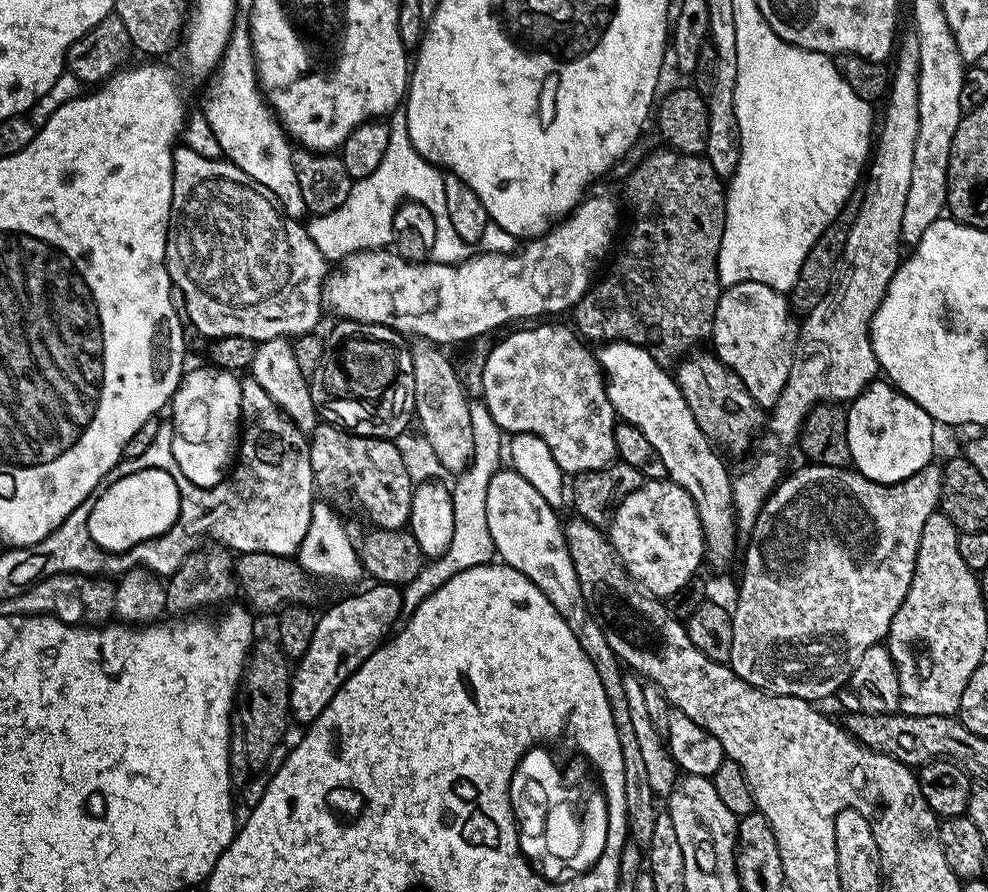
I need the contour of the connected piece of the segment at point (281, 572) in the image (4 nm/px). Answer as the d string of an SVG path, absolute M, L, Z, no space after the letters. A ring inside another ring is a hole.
M242 552L234 560L234 580L244 591L247 607L260 612L279 613L281 608L316 606L320 600L321 581L308 575L299 559L265 552Z

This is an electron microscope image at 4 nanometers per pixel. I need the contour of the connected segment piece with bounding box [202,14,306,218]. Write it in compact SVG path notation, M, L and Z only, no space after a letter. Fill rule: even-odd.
M237 15L228 45L214 69L214 75L216 77L208 88L208 101L202 105L202 111L218 138L223 155L250 174L254 182L274 193L287 216L303 217L306 209L298 190L298 178L294 174L294 148L261 89L260 77L256 75L252 25L247 15Z

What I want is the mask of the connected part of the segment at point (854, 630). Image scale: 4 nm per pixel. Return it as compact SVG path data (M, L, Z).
M933 462L927 464L922 470L918 470L918 474L914 474L902 482L898 482L897 484L879 484L870 478L866 478L862 473L853 470L851 467L835 468L834 466L822 466L821 464L810 463L805 463L803 467L804 468L798 469L797 472L789 471L776 486L779 492L796 492L792 498L784 500L782 504L774 504L774 502L770 501L764 503L766 510L760 511L750 533L750 539L754 542L754 548L748 549L750 549L750 554L754 554L754 558L756 558L756 560L752 562L752 568L762 572L760 578L764 578L764 584L766 584L766 586L764 586L764 592L762 592L764 596L754 598L754 604L768 604L770 608L832 608L832 618L842 618L842 640L836 636L834 630L830 630L830 628L826 628L826 626L824 626L824 630L822 630L820 634L828 634L836 644L846 644L846 648L852 646L850 656L838 654L836 660L830 660L830 662L828 662L828 668L820 668L818 674L816 674L814 668L812 668L812 674L810 674L810 676L822 676L822 682L812 682L812 678L810 678L810 684L806 684L806 682L792 682L792 684L786 684L786 686L784 686L786 696L797 696L809 702L820 702L816 700L822 699L823 696L835 697L840 689L844 687L844 683L850 678L850 674L854 670L858 658L862 658L862 654L866 654L866 650L870 650L870 646L881 643L881 641L887 637L890 622L894 618L898 606L902 606L902 602L910 590L910 582L914 574L918 546L922 538L922 526L926 526L926 518L930 518L930 514L937 511L940 495L942 494L944 469L939 463Z

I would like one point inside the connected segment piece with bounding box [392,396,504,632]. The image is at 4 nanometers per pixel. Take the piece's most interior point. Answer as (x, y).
(471, 545)

